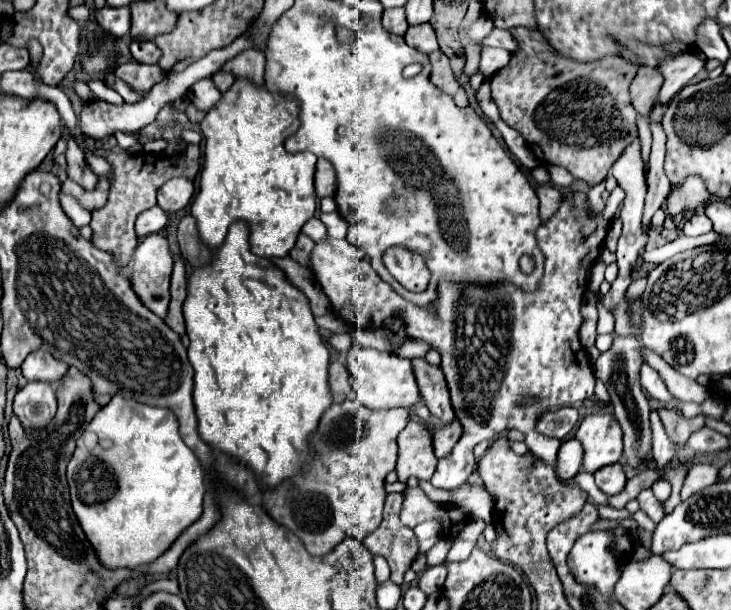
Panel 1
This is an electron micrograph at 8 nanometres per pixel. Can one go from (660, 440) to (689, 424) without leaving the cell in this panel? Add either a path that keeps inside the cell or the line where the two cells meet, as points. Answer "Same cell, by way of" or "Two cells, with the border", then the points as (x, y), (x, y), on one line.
Two cells, with the border (657, 412), (668, 437), (678, 447)

